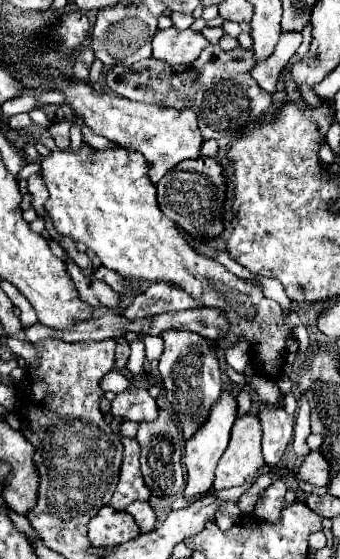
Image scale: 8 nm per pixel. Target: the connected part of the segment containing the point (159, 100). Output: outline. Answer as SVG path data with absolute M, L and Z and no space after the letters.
M207 46L199 58L191 64L167 66L163 62L155 62L153 58L141 60L133 66L113 66L105 68L107 86L127 100L157 104L167 108L195 110L199 118L199 130L205 140L209 138L233 138L245 134L253 126L253 122L261 122L261 116L271 112L275 106L273 96L249 76L249 70L255 66L253 50L243 50L237 46L235 50L221 50L219 46Z

